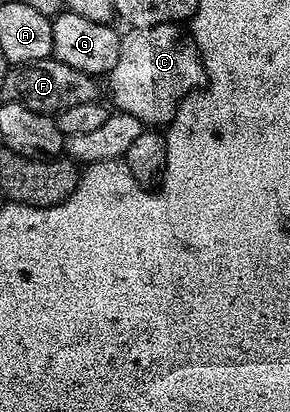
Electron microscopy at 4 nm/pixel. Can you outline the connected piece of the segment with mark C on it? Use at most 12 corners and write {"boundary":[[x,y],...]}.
{"boundary":[[177,23],[121,35],[107,73],[117,111],[164,128],[205,86]]}

